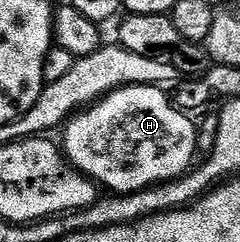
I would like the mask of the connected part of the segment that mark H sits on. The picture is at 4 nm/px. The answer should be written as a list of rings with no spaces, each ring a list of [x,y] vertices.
[[[155,84],[121,87],[112,91],[100,107],[71,122],[67,139],[69,155],[80,168],[99,176],[105,190],[128,194],[144,191],[162,183],[175,182],[191,170],[192,161],[198,155],[199,128],[195,120],[192,121],[189,114],[176,107],[163,91]]]

